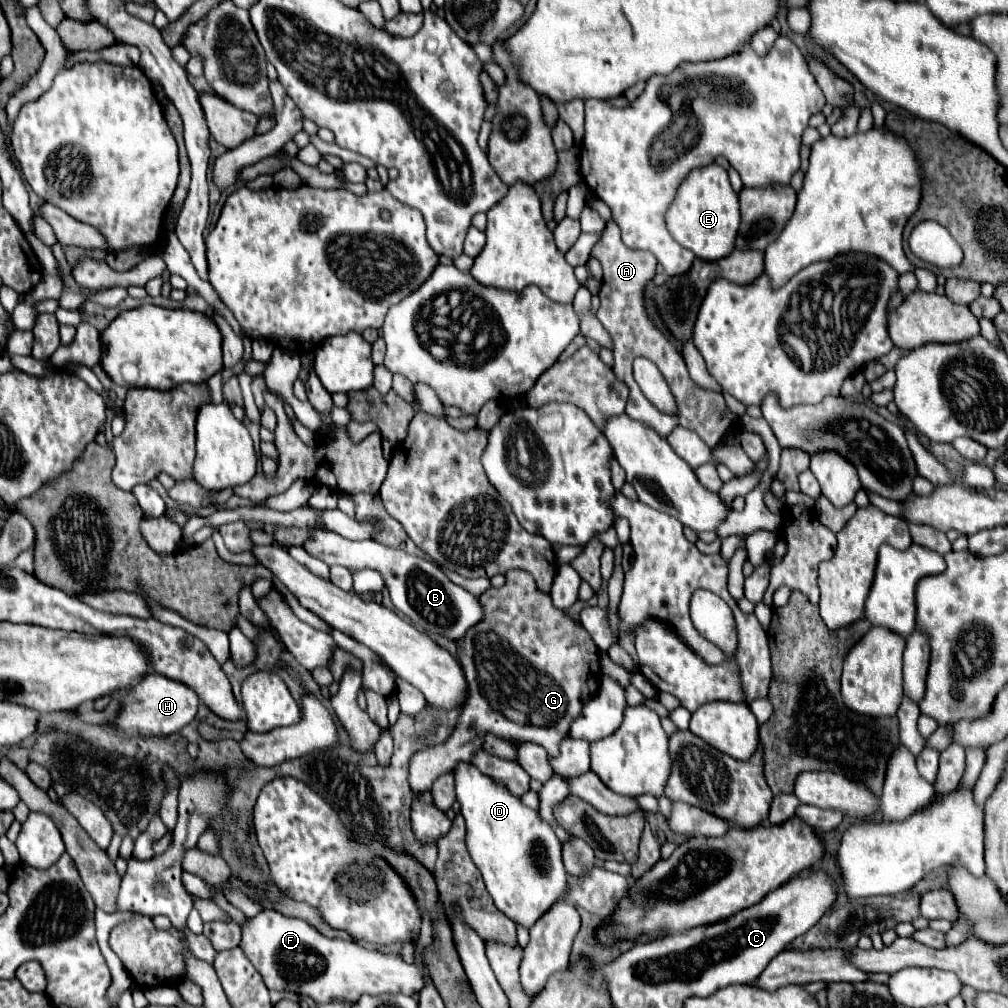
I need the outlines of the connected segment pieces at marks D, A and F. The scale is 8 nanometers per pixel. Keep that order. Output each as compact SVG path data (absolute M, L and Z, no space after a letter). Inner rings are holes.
M457 762L457 766L451 772L455 778L457 802L461 804L461 814L467 822L467 850L475 866L483 874L485 886L491 898L495 900L495 906L501 912L505 912L511 920L531 928L535 920L545 910L549 910L553 902L565 896L567 870L563 866L563 850L559 838L555 836L553 828L539 816L537 810L527 808L519 796L515 796L509 788L505 788L505 784L479 772L479 768L473 766L471 762Z
M615 220L607 222L607 226L603 230L603 236L593 246L591 254L595 258L599 258L603 269L603 284L598 293L600 306L597 310L597 318L613 338L613 372L631 390L629 400L627 400L627 416L647 424L649 428L653 428L663 438L675 426L685 426L685 428L697 432L711 448L715 448L717 442L727 432L727 428L731 428L735 424L737 416L729 412L729 408L727 408L727 404L725 404L725 400L719 392L703 390L689 378L683 356L677 352L673 336L667 338L663 332L655 330L655 326L649 322L649 316L647 316L645 304L643 304L643 288L645 288L647 280L653 278L657 260L649 252L637 252L637 250L627 248L621 240L621 230L617 228ZM637 356L645 356L645 358L649 358L651 362L657 364L657 368L663 374L663 378L667 380L673 396L677 398L677 404L679 404L679 414L677 416L667 416L667 414L659 412L643 396L637 382L633 380L633 360Z
M263 910L255 918L247 918L243 928L241 928L241 944L239 948L247 956L247 960L255 966L255 970L261 974L263 984L269 990L275 992L293 992L293 994L303 994L313 998L317 1004L329 1004L329 1002L347 1002L347 1004L357 1004L361 994L407 994L411 996L413 992L419 992L423 988L423 974L419 968L413 964L407 964L401 956L395 954L383 954L383 952L373 952L367 950L355 942L343 940L343 938L327 938L319 934L313 926L309 926L305 920L285 916L277 910Z

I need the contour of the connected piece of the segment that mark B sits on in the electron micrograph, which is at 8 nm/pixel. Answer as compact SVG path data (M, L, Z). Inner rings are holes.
M315 530L313 540L303 548L311 556L323 560L329 566L339 564L345 566L347 570L355 568L379 570L389 588L395 608L401 610L405 616L409 616L411 622L427 634L443 634L449 640L459 640L473 624L477 624L477 620L481 620L481 606L477 604L477 596L453 584L443 574L443 570L431 560L405 554L403 550L387 548L375 540L353 542L343 536L337 536L335 532L323 532L323 530Z

